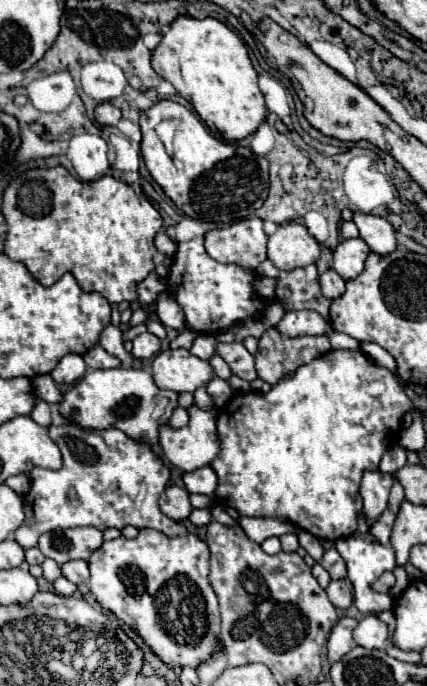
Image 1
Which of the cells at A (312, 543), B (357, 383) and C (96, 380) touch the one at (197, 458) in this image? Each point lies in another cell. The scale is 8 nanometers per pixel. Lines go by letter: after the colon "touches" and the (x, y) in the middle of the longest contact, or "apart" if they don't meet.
A: apart
B: touches (217, 437)
C: touches (159, 431)

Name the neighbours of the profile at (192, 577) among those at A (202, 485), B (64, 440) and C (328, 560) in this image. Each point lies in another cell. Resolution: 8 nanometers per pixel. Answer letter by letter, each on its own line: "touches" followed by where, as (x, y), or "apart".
A: apart
B: touches (163, 532)
C: apart

